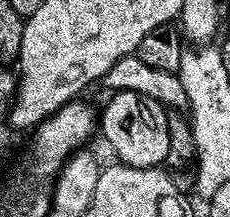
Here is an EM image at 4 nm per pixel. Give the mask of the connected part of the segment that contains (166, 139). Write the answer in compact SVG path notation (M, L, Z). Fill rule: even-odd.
M117 92L100 117L100 135L110 142L118 154L117 162L136 169L158 169L166 163L170 152L170 121L167 108L140 93Z

